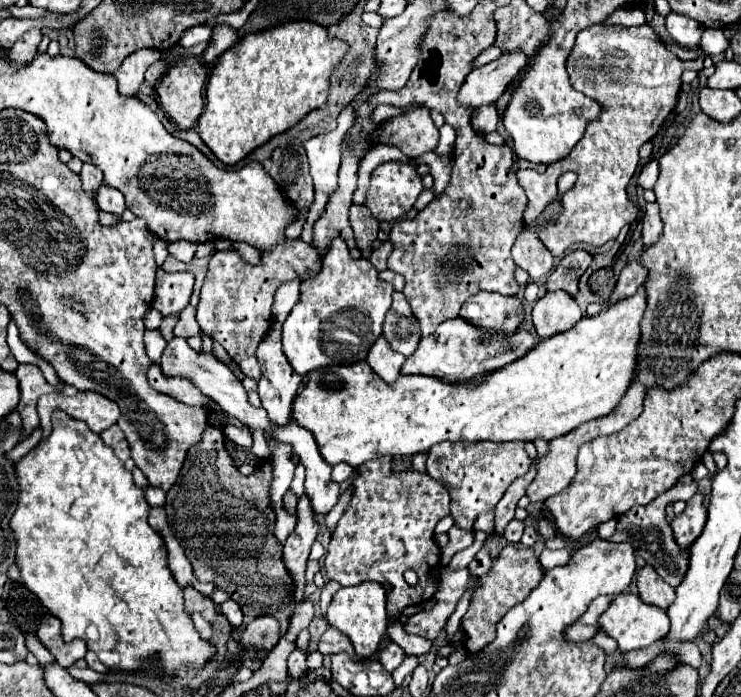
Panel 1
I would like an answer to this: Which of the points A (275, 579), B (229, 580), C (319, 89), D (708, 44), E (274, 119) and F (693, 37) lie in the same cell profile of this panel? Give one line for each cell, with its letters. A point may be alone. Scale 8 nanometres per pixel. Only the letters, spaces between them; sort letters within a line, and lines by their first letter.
A B
C E
D
F

